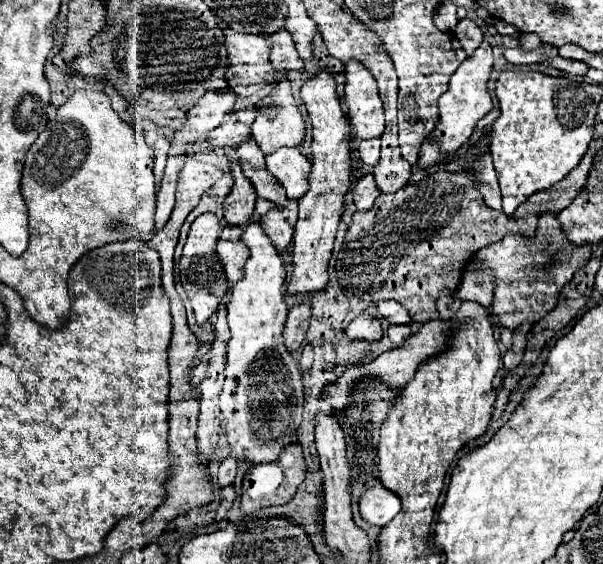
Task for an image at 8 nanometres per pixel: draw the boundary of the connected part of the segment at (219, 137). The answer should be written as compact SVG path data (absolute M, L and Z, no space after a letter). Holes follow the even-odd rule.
M245 111L237 113L237 119L229 119L221 127L211 131L211 137L207 139L213 147L237 147L251 137L251 115ZM245 129L245 131L243 131Z

